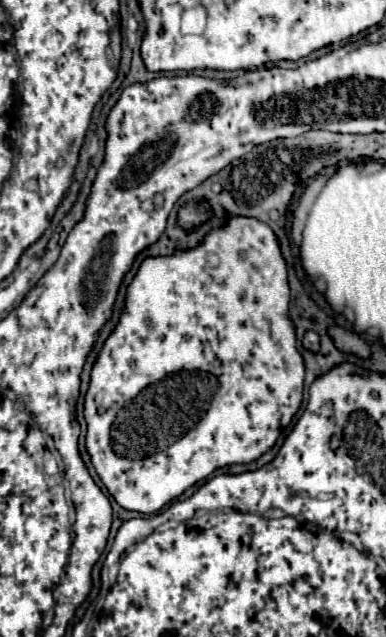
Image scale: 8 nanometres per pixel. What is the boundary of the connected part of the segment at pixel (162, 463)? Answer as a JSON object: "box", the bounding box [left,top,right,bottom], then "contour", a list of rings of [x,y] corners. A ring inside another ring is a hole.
{"box":[85,216,305,514],"contour":[[[229,216],[229,222],[225,222],[225,226],[207,232],[199,246],[189,250],[175,250],[173,254],[167,256],[147,256],[141,262],[135,278],[127,288],[123,314],[117,326],[113,328],[113,332],[109,334],[109,338],[103,342],[97,360],[91,368],[91,380],[85,394],[85,422],[87,422],[85,448],[91,456],[95,472],[99,474],[101,482],[105,484],[105,488],[121,508],[135,510],[141,514],[155,514],[167,502],[181,496],[181,492],[185,492],[189,486],[207,478],[213,470],[229,464],[253,462],[261,454],[271,450],[281,430],[291,422],[291,418],[301,406],[303,378],[305,378],[305,364],[301,352],[297,350],[295,324],[289,318],[287,262],[281,256],[281,246],[277,242],[277,236],[273,234],[273,230],[269,230],[269,226],[265,226],[257,218]],[[199,378],[221,378],[221,384],[213,380],[209,384],[207,382],[203,384],[203,380],[199,382]],[[209,386],[221,386],[221,390],[217,390],[217,398],[213,398],[213,406],[209,406]]]}

